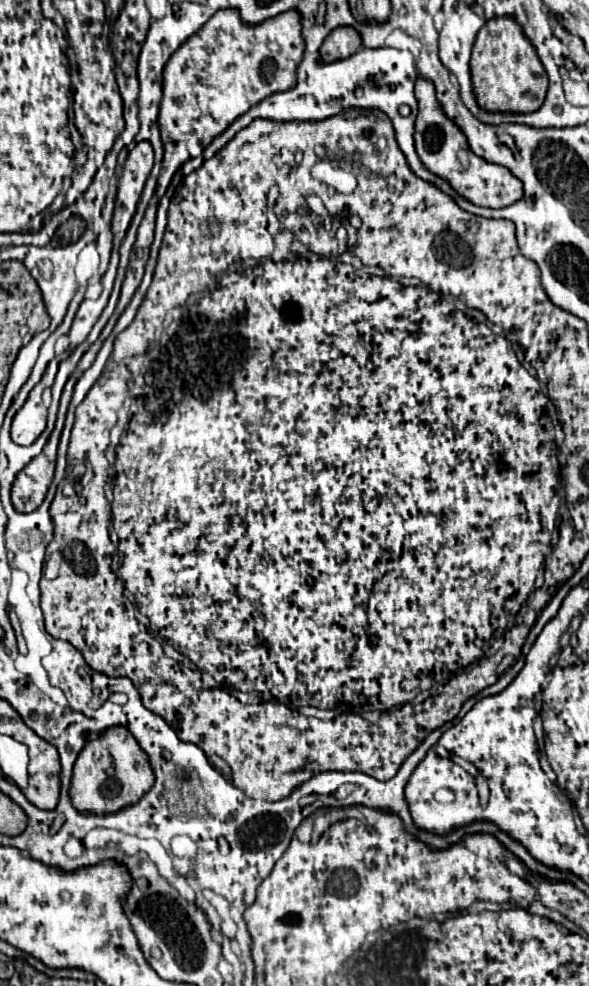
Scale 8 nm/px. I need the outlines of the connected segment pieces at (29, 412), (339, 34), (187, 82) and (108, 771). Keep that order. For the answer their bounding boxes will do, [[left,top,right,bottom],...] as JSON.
[[12,353,68,445],[320,25,362,61],[158,9,304,187],[70,725,154,813]]

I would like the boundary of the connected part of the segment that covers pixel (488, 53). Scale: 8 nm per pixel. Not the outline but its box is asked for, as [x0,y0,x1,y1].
[470,17,548,113]

